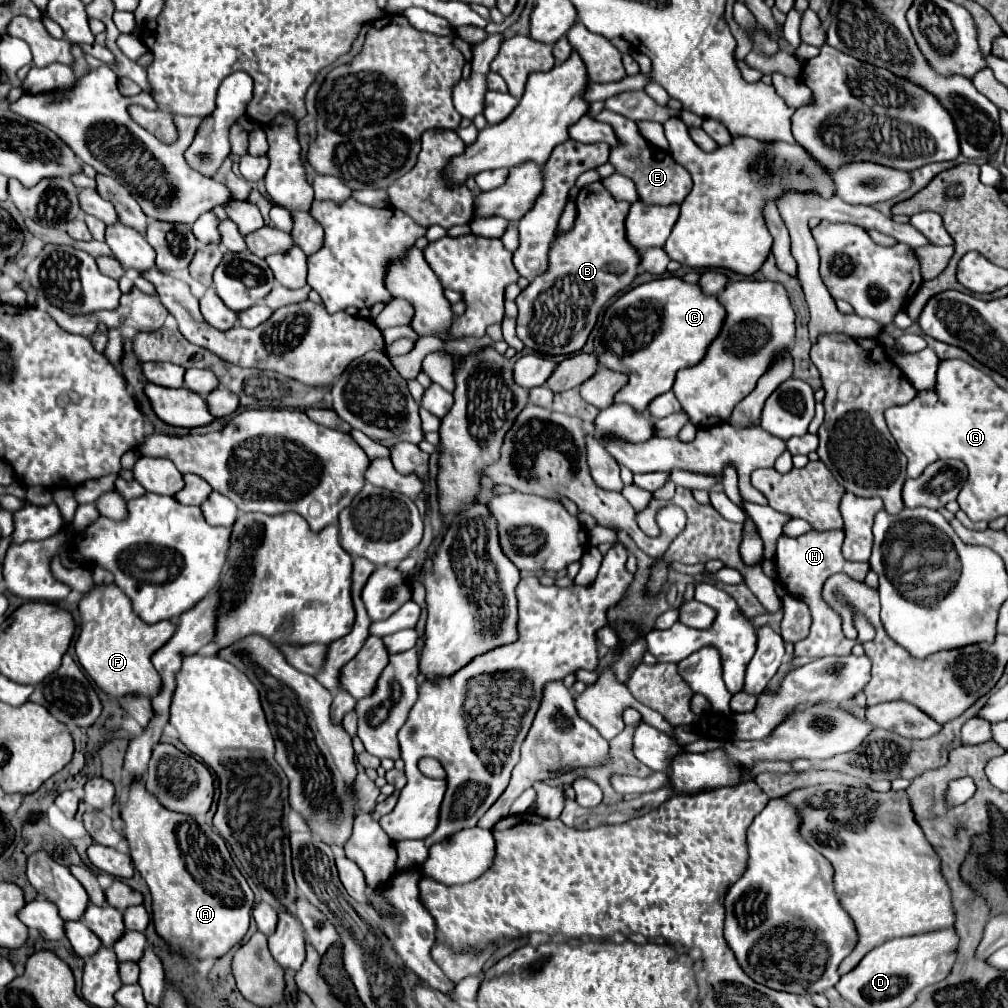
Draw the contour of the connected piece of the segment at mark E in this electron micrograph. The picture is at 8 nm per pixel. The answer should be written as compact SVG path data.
M603 109L599 115L595 115L595 119L613 125L621 145L611 149L609 163L613 163L617 167L617 173L627 175L627 177L631 177L635 181L641 201L659 203L659 205L671 205L671 203L681 203L685 199L685 195L689 195L689 191L693 187L689 171L685 171L685 167L681 167L667 151L661 151L659 147L645 141L641 137L639 127L637 127L635 121L619 115L619 113L613 113L609 109Z

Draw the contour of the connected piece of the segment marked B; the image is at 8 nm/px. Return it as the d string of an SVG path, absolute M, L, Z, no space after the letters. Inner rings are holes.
M601 181L589 183L579 191L577 219L573 229L555 231L555 241L551 243L549 251L549 269L533 279L529 287L525 287L515 299L519 307L517 337L525 343L525 347L533 349L539 355L571 355L581 351L605 303L615 293L627 289L633 283L633 279L637 277L637 267L641 263L641 253L627 241L625 235L625 217L629 213L629 207L631 203L613 199L613 195L603 187Z

